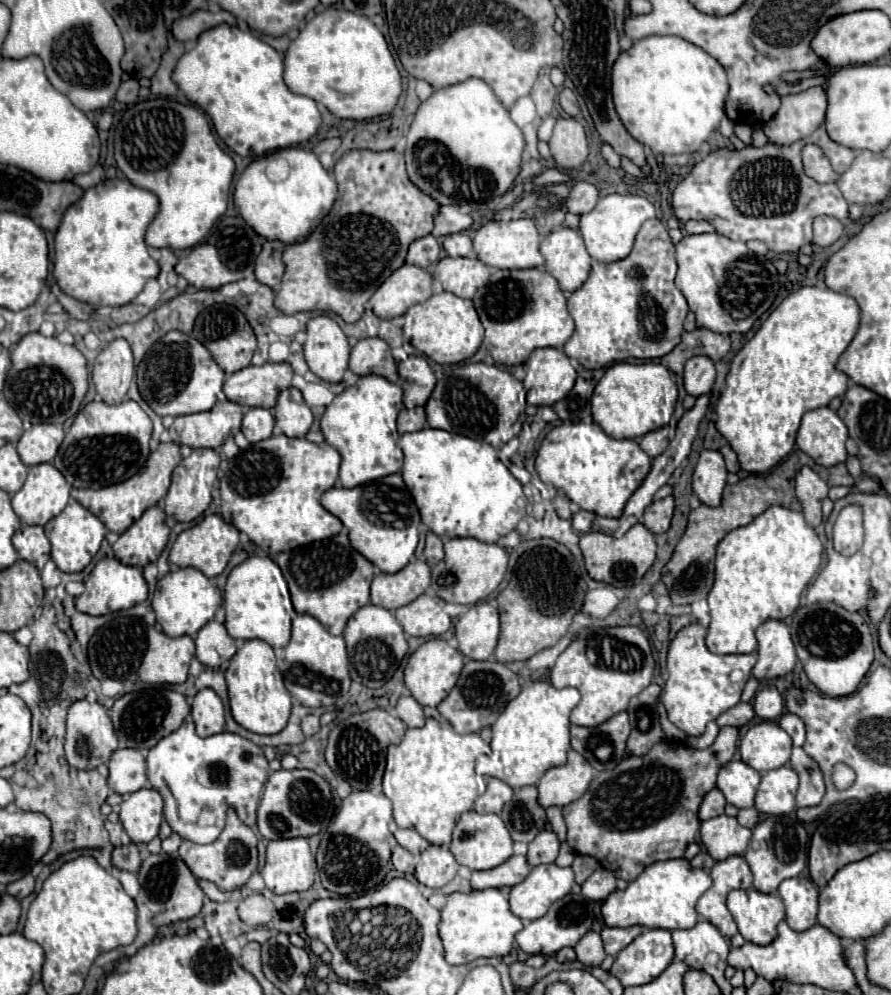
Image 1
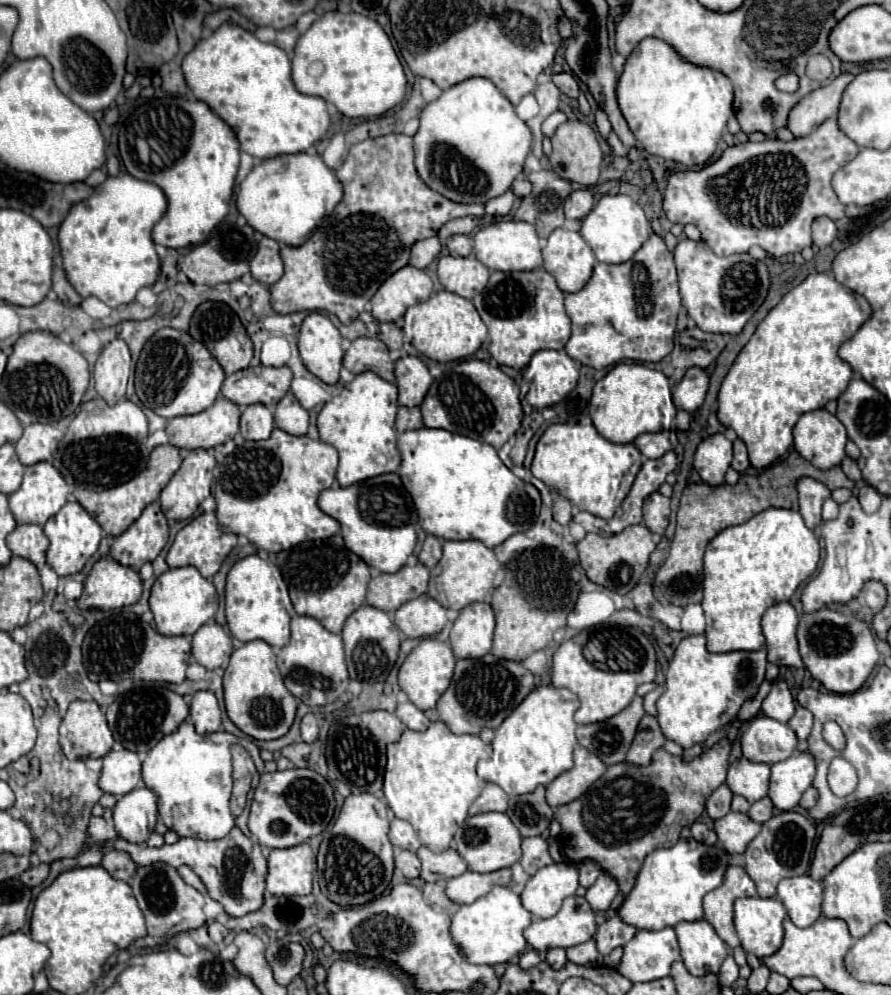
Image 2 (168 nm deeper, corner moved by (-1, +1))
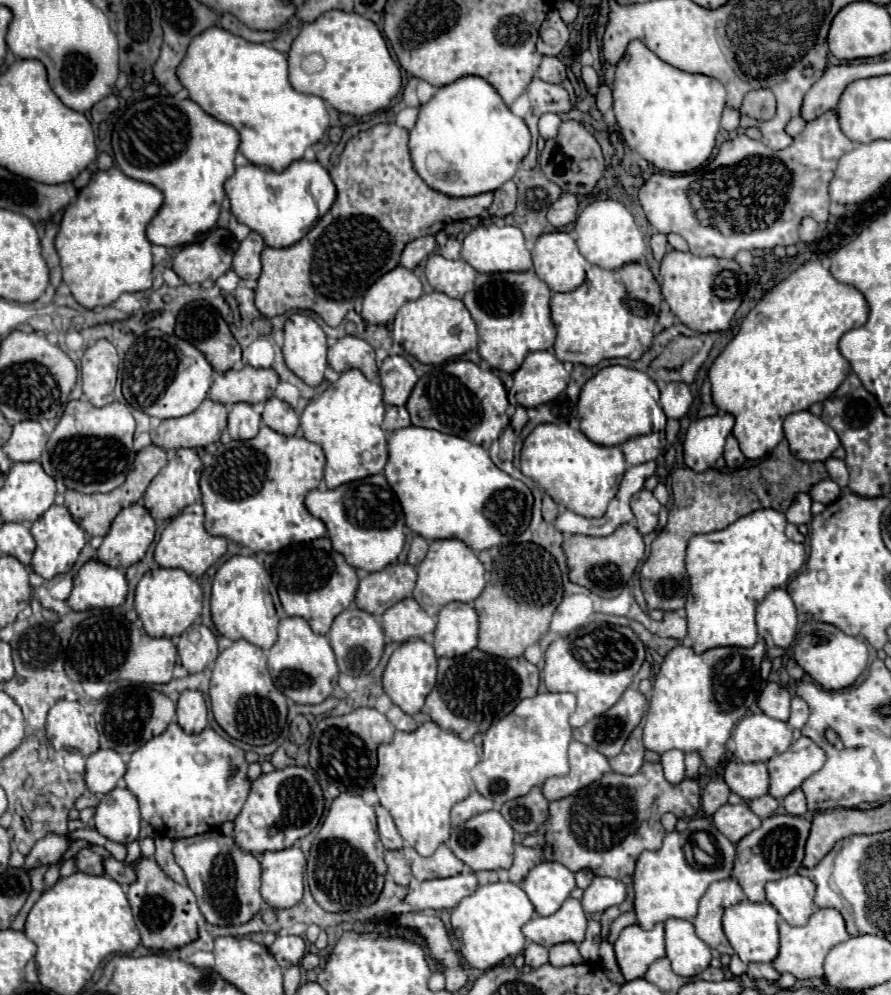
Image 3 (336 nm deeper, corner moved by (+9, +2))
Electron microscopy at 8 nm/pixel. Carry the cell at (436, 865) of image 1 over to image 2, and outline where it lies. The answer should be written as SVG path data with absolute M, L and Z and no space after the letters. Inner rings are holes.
M422 846L416 854L418 854L420 862L422 862L420 878L426 880L426 882L446 882L446 880L456 878L456 876L460 876L462 872L468 870L466 862L452 848L436 854L430 848Z

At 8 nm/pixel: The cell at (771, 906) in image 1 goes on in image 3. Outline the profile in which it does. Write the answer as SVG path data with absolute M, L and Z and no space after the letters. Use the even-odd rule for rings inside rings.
M742 901L724 911L724 933L744 963L772 963L778 957L778 923L780 913L768 901Z

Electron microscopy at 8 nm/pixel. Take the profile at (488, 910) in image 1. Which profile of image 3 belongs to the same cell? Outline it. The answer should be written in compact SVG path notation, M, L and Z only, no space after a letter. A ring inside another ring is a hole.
M486 883L464 897L452 911L454 937L460 943L460 953L474 969L492 969L506 957L516 957L526 947L522 925L534 917L534 905L516 883Z

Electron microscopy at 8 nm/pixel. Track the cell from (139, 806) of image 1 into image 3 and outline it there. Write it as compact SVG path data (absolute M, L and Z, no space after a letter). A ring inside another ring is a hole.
M112 789L98 803L94 813L96 831L116 843L132 843L140 831L138 801L128 789Z

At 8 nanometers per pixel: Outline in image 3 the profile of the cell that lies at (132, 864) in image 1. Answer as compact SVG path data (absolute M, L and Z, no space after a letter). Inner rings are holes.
M80 849L76 855L74 855L74 861L76 861L76 869L82 871L82 873L88 873L88 875L102 875L104 873L104 867L102 867L102 857L98 853L94 853L92 849Z

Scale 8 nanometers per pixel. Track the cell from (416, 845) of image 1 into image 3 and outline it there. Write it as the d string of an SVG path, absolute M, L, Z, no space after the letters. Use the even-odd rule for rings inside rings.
M376 805L376 817L378 817L378 833L380 833L380 839L384 843L386 849L402 849L404 847L404 841L390 817L390 813L382 807L382 805Z

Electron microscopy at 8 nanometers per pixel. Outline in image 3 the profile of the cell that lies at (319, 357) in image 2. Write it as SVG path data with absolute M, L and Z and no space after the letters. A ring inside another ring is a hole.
M294 313L284 325L284 361L286 367L306 385L320 385L326 363L326 335L322 327L304 313Z

